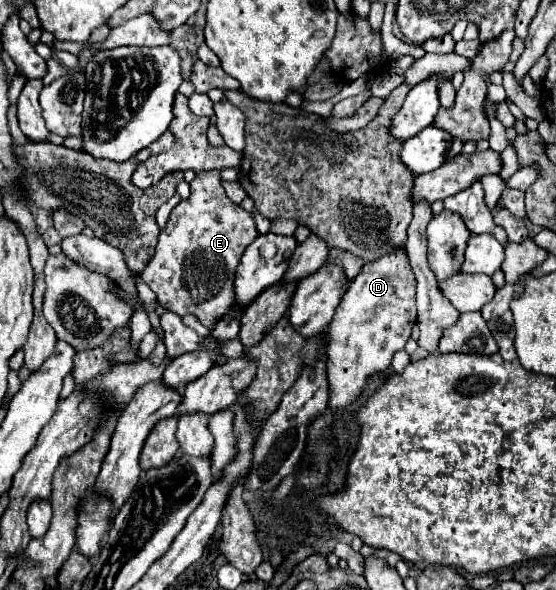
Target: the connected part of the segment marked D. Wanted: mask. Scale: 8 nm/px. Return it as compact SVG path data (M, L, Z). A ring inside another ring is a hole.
M395 248L385 258L367 262L361 274L349 284L335 320L329 324L327 376L331 386L329 408L343 410L363 390L373 372L387 370L397 350L405 348L415 324L415 274L407 262L407 250Z

